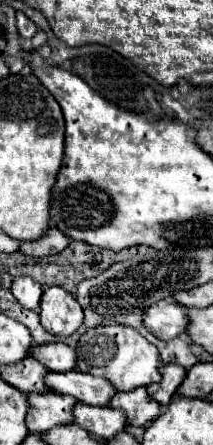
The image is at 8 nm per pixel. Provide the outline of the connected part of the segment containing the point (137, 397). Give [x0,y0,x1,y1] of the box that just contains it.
[110,387,160,427]

